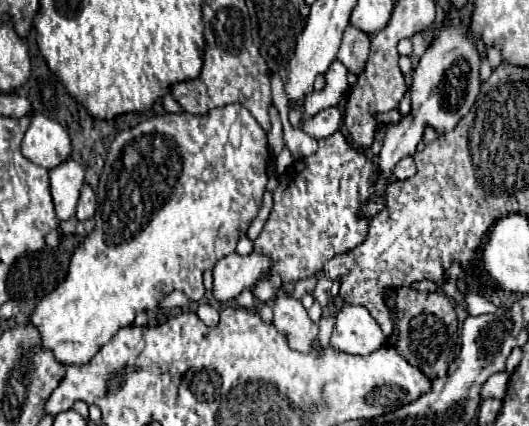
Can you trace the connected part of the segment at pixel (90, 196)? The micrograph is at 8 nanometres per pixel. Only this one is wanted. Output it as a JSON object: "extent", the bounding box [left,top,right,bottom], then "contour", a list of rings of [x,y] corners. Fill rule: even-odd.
{"extent":[76,184,96,222],"contour":[[[84,184],[80,200],[78,200],[78,208],[76,208],[76,218],[84,222],[94,214],[94,210],[96,210],[96,194],[88,184]]]}

